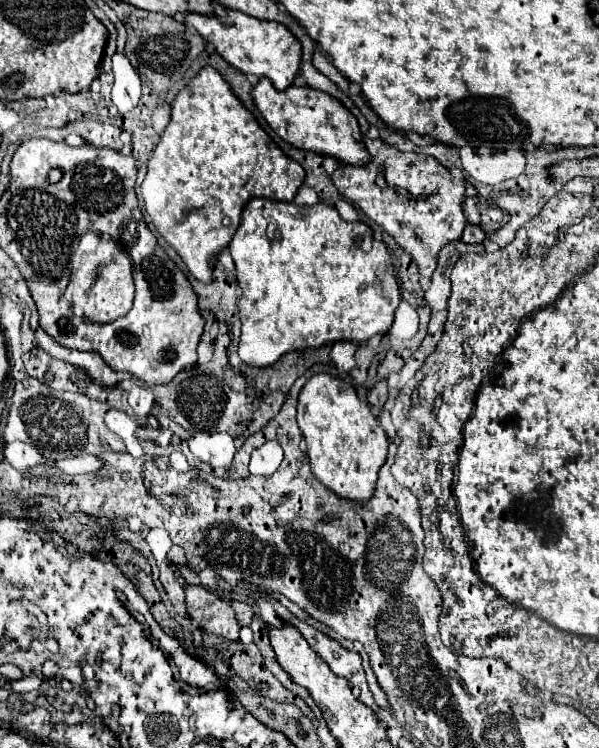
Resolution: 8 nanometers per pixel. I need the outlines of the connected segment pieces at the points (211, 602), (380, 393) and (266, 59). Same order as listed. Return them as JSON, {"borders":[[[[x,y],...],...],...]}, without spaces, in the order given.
{"borders":[[[[185,586],[187,614],[207,634],[239,640],[239,624],[229,602],[221,600],[203,586]]],[[[379,382],[375,384],[369,392],[367,392],[367,402],[371,408],[377,408],[377,410],[383,410],[385,408],[385,402],[387,402],[387,394],[389,394],[389,388],[387,388],[387,382]]],[[[227,10],[227,16],[205,16],[205,14],[185,14],[185,24],[193,26],[201,38],[215,46],[215,50],[237,70],[245,74],[265,76],[273,82],[277,90],[291,86],[301,62],[301,44],[283,26],[267,20],[257,20],[239,10]]]]}

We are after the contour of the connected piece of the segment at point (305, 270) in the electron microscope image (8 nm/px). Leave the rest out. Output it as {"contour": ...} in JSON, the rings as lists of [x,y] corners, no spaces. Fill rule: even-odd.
{"contour":[[[255,198],[253,202],[249,202],[243,210],[243,218],[241,218],[241,226],[235,234],[235,238],[231,240],[229,252],[235,260],[235,268],[237,268],[237,282],[241,286],[241,300],[239,300],[239,312],[241,312],[241,340],[239,340],[239,358],[247,364],[247,366],[257,366],[257,368],[267,368],[273,366],[283,354],[293,352],[293,350],[305,350],[305,348],[321,348],[325,344],[333,344],[333,342],[355,342],[355,344],[363,344],[369,338],[373,338],[375,334],[379,336],[387,336],[393,324],[393,316],[395,310],[399,306],[399,286],[391,274],[391,264],[389,264],[389,256],[387,256],[387,246],[373,238],[373,232],[367,224],[363,222],[345,222],[339,212],[333,206],[327,204],[315,204],[303,210],[303,214],[299,218],[295,218],[295,204],[293,202],[273,202],[273,200],[263,200],[263,198]]]}

